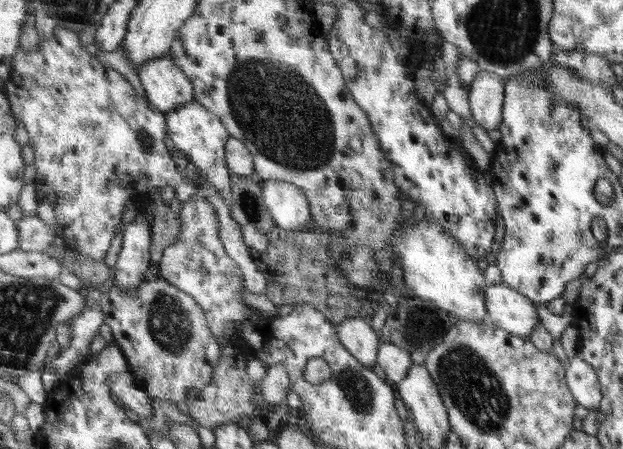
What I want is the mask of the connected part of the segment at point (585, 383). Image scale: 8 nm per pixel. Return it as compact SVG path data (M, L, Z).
M578 354L569 358L566 380L571 393L580 405L596 410L603 401L602 386L597 371Z

